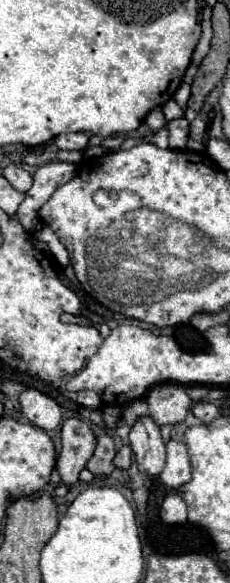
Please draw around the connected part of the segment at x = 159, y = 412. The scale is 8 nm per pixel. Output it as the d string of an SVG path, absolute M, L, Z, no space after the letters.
M162 382L152 386L146 394L146 402L150 408L150 416L158 426L182 422L192 406L192 400L186 394L184 386L176 382Z

